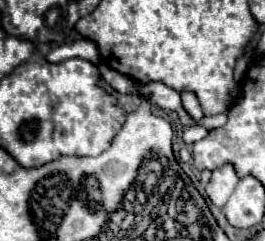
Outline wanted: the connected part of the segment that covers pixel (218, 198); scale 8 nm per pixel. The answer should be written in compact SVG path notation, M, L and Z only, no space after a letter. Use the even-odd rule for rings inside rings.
M226 163L226 165L222 165L222 167L212 171L212 179L206 185L206 195L210 197L210 201L214 205L222 207L228 201L230 193L234 191L236 183L238 183L236 171L234 171L234 167L230 163Z

